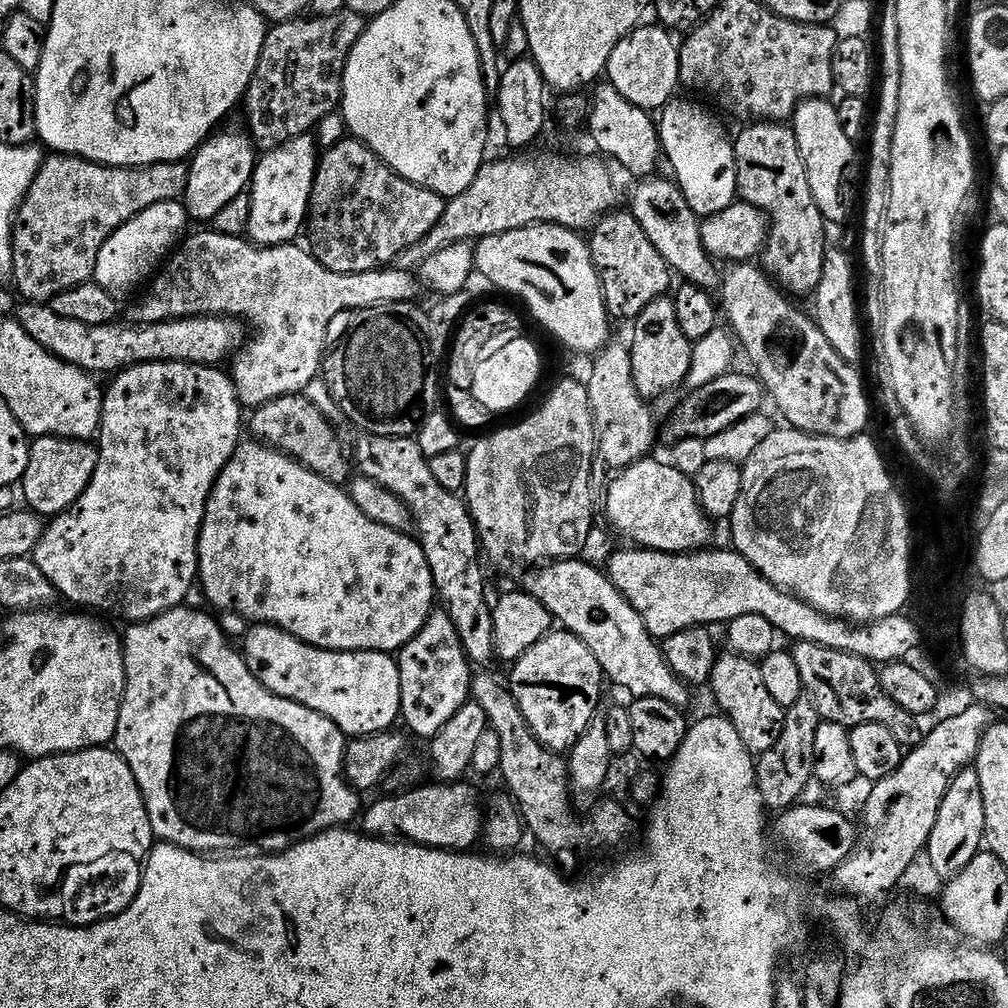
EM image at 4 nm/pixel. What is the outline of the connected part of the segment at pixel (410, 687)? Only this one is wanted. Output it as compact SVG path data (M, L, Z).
M433 611L422 631L400 649L398 663L400 665L400 714L403 723L408 723L409 730L416 736L435 738L442 730L442 726L446 726L446 722L459 716L462 706L469 703L472 696L474 668L465 656L463 648L460 647L460 640L456 636L456 627L451 615L447 611Z

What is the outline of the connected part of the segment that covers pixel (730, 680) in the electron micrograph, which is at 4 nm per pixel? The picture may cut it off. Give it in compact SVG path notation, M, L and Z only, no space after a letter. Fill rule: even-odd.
M721 655L717 659L710 681L710 688L716 691L716 700L720 703L719 711L731 720L749 752L771 753L784 729L785 709L780 708L778 702L774 702L774 698L770 698L763 684L763 674L759 663L743 656L727 655Z

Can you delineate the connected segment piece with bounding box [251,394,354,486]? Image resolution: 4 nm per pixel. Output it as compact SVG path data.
M303 395L279 396L277 400L260 405L251 416L253 430L268 447L292 457L296 463L303 464L311 472L334 485L344 486L349 483L354 468L350 463L345 441L343 444L339 440L341 437L331 421Z

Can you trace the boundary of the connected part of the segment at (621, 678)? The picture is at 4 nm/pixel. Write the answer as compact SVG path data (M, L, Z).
M565 558L559 562L553 563L544 572L544 585L541 586L538 599L546 605L548 611L556 614L561 608L564 613L558 616L565 629L577 636L580 641L590 650L598 661L601 671L607 676L607 679L618 684L626 691L630 692L633 699L642 697L661 698L675 708L685 709L690 702L691 689L680 677L676 676L663 651L659 648L655 637L649 632L644 624L644 619L636 613L634 606L625 596L616 589L615 584L607 575L604 576L592 564L583 564L580 558Z

